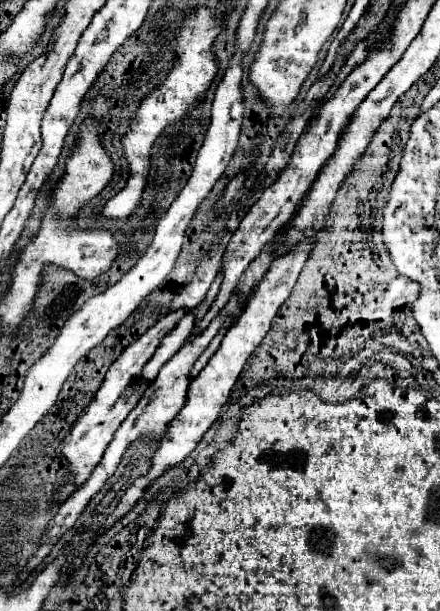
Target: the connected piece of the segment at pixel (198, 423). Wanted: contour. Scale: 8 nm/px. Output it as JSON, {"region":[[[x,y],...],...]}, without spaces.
{"region":[[[306,247],[306,251],[302,251],[302,253],[300,253],[300,251],[294,251],[294,255],[286,255],[286,259],[278,259],[278,263],[274,263],[274,267],[270,267],[270,271],[264,275],[262,283],[258,283],[258,287],[256,287],[256,291],[252,293],[252,297],[250,297],[250,301],[248,301],[244,313],[242,313],[240,319],[238,319],[238,323],[232,325],[232,327],[228,329],[228,333],[224,335],[224,339],[222,339],[218,351],[214,353],[214,357],[208,361],[208,365],[198,373],[198,377],[196,377],[194,383],[190,385],[190,397],[186,399],[186,405],[182,407],[182,411],[172,419],[170,429],[168,429],[168,435],[162,439],[160,449],[158,449],[158,451],[154,453],[154,457],[152,457],[152,467],[150,467],[148,475],[136,479],[136,481],[126,489],[126,493],[124,493],[120,505],[118,505],[116,511],[106,519],[106,523],[104,523],[102,529],[112,527],[112,525],[116,523],[116,519],[124,517],[124,515],[132,509],[132,505],[134,505],[138,499],[142,499],[146,487],[148,487],[156,477],[160,477],[164,471],[168,471],[170,467],[174,467],[174,465],[178,465],[180,461],[184,461],[184,457],[192,453],[192,449],[194,449],[196,443],[202,439],[202,435],[204,435],[204,433],[210,429],[210,425],[218,419],[222,407],[226,405],[226,401],[228,401],[228,397],[230,397],[230,391],[232,391],[232,387],[234,387],[234,383],[236,383],[240,371],[244,369],[244,365],[246,365],[246,361],[248,361],[248,357],[254,353],[254,349],[256,349],[256,347],[260,345],[260,341],[266,337],[266,333],[270,331],[272,319],[276,317],[280,305],[282,305],[282,303],[288,299],[288,295],[292,293],[292,289],[294,289],[294,285],[296,285],[296,279],[298,279],[298,275],[300,275],[302,267],[304,267],[304,261],[306,261],[310,249],[312,249],[312,247]]]}

